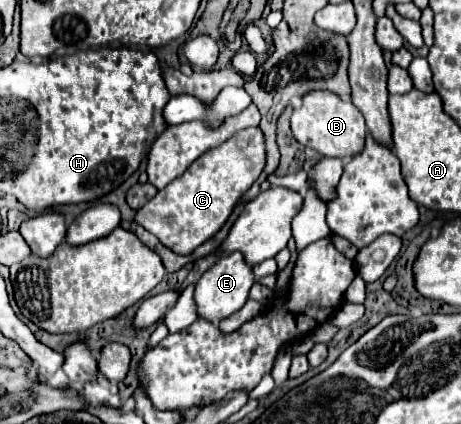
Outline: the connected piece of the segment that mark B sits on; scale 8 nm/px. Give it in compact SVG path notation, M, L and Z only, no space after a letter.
M309 92L301 98L301 106L293 110L291 114L291 132L293 138L297 138L299 144L309 146L323 156L335 156L335 158L347 158L365 146L365 136L367 136L367 126L363 120L363 114L351 104L343 102L337 94L333 92Z

